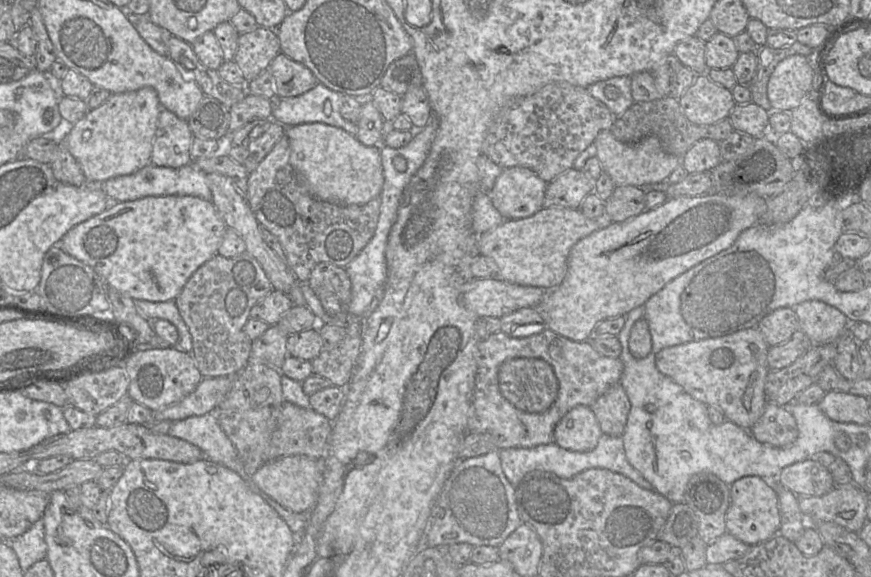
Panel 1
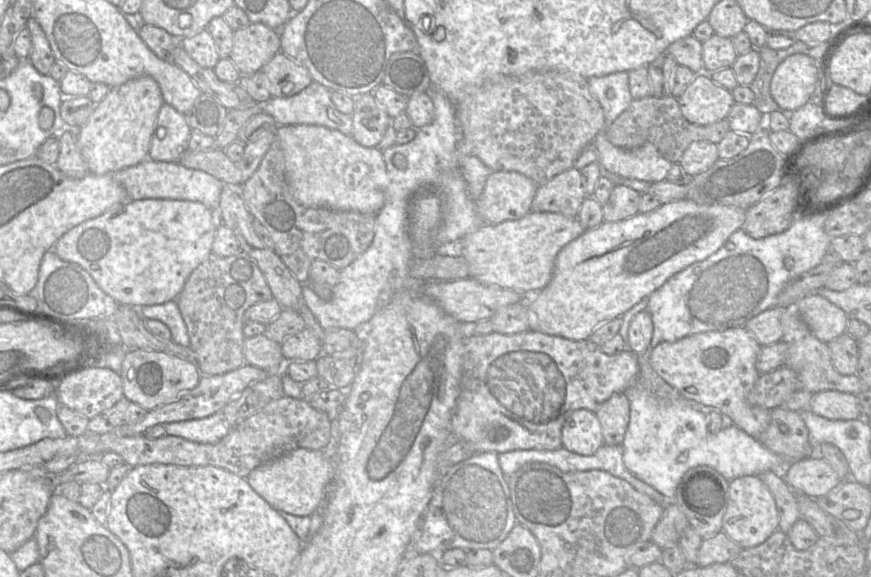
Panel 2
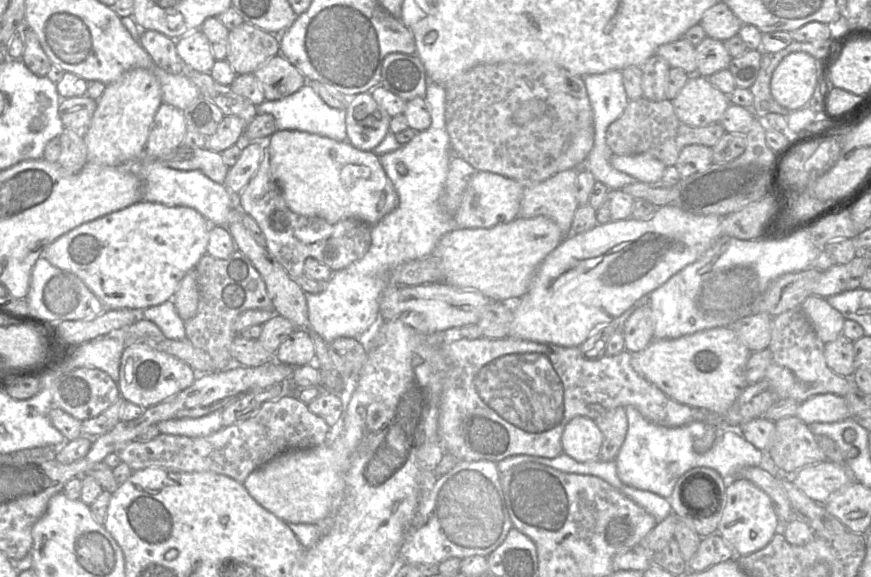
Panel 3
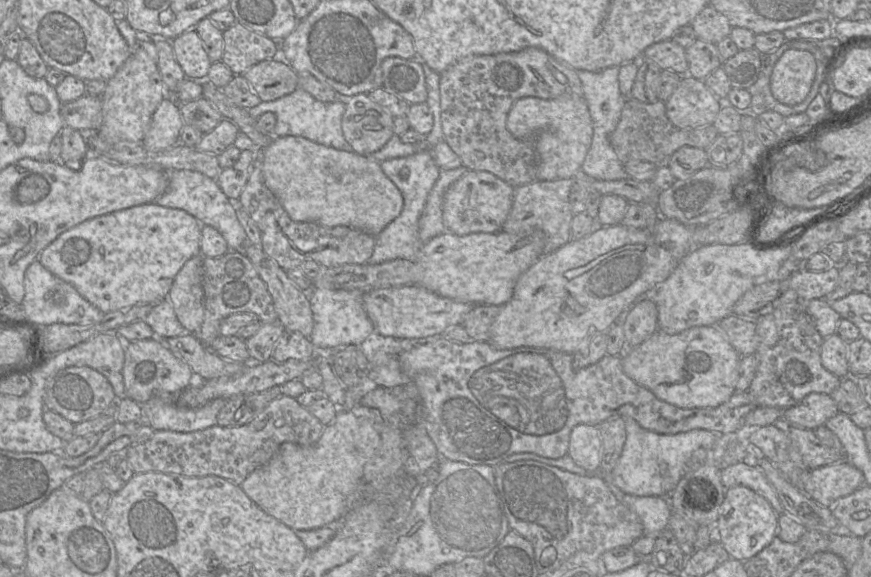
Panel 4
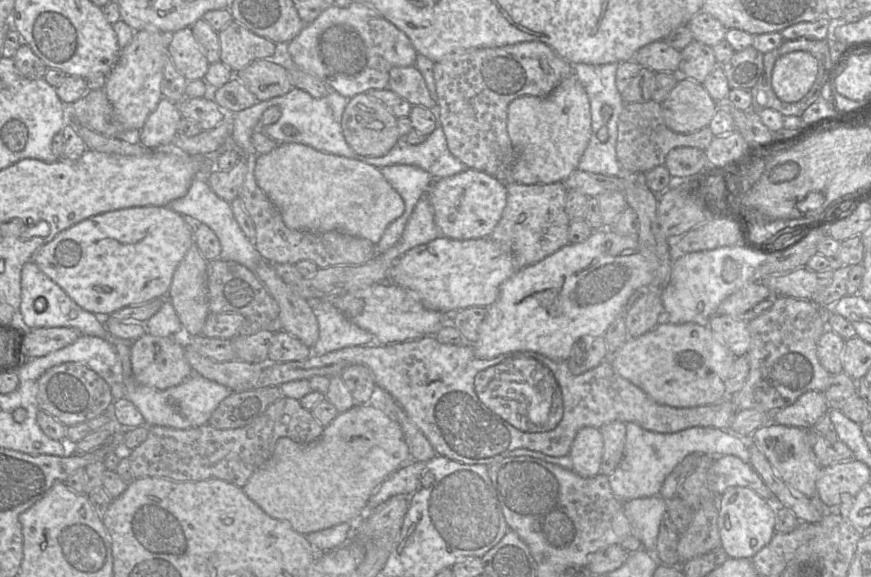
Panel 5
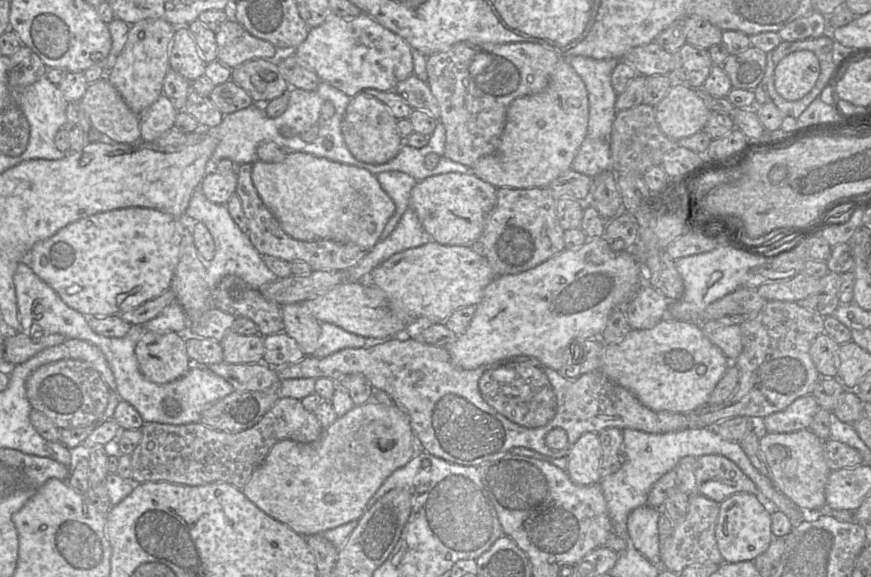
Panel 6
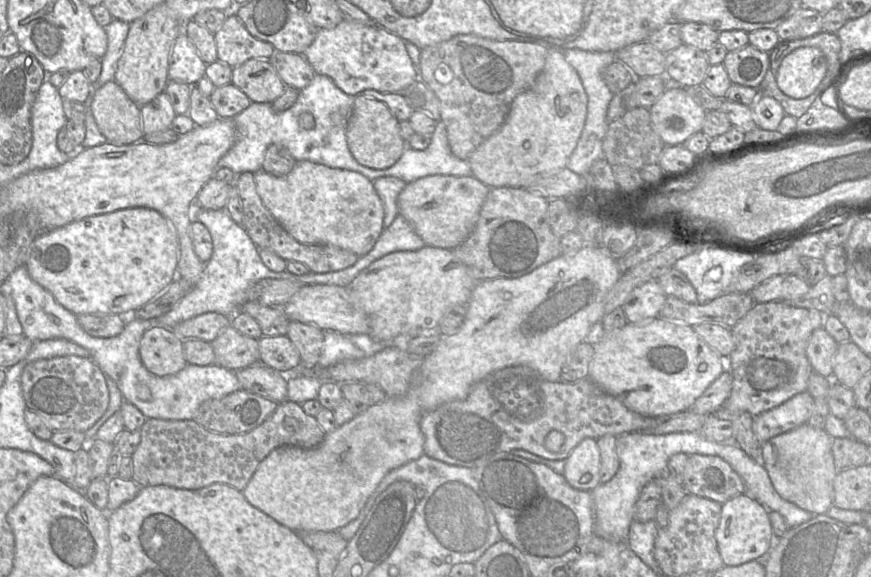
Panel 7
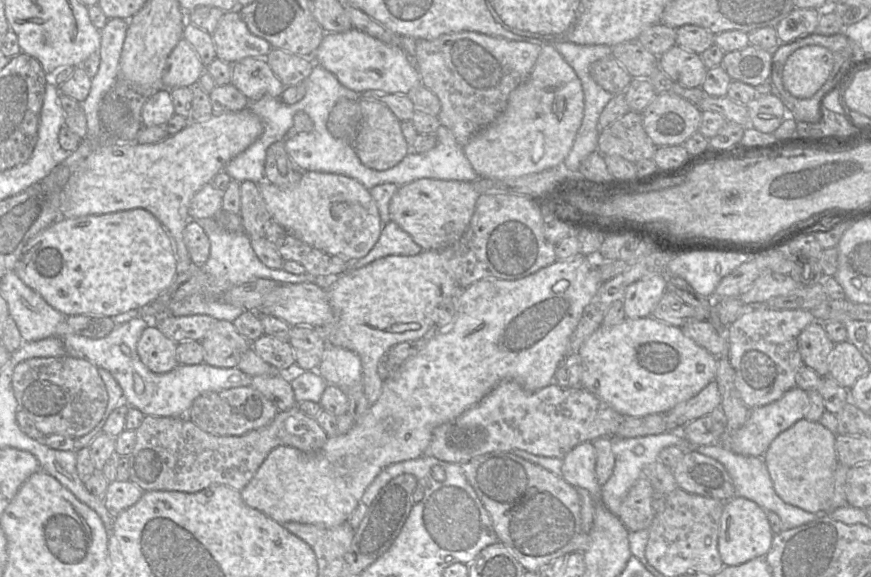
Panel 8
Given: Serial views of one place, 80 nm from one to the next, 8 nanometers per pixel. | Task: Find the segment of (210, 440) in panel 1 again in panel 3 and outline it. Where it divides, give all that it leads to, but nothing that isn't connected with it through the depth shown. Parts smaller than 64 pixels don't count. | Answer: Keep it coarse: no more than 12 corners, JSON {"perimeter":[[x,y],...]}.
{"perimeter":[[222,410],[164,420],[163,434],[204,437],[223,427]]}

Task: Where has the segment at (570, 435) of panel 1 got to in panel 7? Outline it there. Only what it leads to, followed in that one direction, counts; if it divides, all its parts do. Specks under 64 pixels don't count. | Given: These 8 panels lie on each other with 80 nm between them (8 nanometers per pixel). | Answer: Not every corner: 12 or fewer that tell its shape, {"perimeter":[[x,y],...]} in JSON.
{"perimeter":[[583,439],[565,460],[564,478],[578,490],[600,484],[596,439]]}

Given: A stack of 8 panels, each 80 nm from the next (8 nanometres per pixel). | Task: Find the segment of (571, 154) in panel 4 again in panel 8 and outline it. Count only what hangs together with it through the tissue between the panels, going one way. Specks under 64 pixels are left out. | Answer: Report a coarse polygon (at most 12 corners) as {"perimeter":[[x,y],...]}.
{"perimeter":[[552,44],[464,154],[480,178],[562,164],[584,115]]}

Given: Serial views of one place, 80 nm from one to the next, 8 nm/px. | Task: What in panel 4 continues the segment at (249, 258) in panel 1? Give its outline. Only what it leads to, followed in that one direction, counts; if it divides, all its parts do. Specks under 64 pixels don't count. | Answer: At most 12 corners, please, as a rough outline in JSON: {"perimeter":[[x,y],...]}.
{"perimeter":[[243,251],[204,257],[207,347],[226,317],[278,321],[272,297]]}

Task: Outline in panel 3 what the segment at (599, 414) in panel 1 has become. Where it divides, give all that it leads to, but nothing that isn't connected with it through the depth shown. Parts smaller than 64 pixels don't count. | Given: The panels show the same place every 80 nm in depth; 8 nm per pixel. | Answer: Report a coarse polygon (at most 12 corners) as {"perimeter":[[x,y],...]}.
{"perimeter":[[625,407],[594,421],[603,435],[599,459],[615,461],[628,429]]}

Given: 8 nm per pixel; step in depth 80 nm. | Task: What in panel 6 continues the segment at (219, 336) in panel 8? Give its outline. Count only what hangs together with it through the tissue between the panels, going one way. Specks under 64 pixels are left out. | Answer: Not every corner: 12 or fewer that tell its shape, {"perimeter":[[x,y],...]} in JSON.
{"perimeter":[[231,329],[220,341],[223,361],[259,363],[261,334]]}

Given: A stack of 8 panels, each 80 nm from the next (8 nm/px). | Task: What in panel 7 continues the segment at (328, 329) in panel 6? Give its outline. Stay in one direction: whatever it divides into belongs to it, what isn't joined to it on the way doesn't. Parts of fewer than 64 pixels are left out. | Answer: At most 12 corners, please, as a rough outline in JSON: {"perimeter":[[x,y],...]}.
{"perimeter":[[323,330],[318,366],[366,356],[347,335]]}

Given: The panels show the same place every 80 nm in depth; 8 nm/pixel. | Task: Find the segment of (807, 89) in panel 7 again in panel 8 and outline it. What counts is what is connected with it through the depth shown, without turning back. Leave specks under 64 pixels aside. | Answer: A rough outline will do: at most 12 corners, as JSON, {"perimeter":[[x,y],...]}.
{"perimeter":[[799,48],[784,65],[783,86],[810,98],[827,81],[833,54]]}

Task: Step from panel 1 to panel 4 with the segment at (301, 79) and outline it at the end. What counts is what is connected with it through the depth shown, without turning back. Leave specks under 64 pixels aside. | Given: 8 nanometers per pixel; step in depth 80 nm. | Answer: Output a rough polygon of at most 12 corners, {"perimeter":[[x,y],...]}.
{"perimeter":[[273,59],[243,76],[262,101],[298,87],[294,69]]}

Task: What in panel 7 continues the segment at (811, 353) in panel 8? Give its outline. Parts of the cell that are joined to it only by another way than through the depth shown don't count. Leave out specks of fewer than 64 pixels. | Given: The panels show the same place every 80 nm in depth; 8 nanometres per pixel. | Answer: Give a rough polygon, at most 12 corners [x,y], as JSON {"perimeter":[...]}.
{"perimeter":[[824,327],[812,332],[806,353],[814,372],[832,378],[838,345]]}

